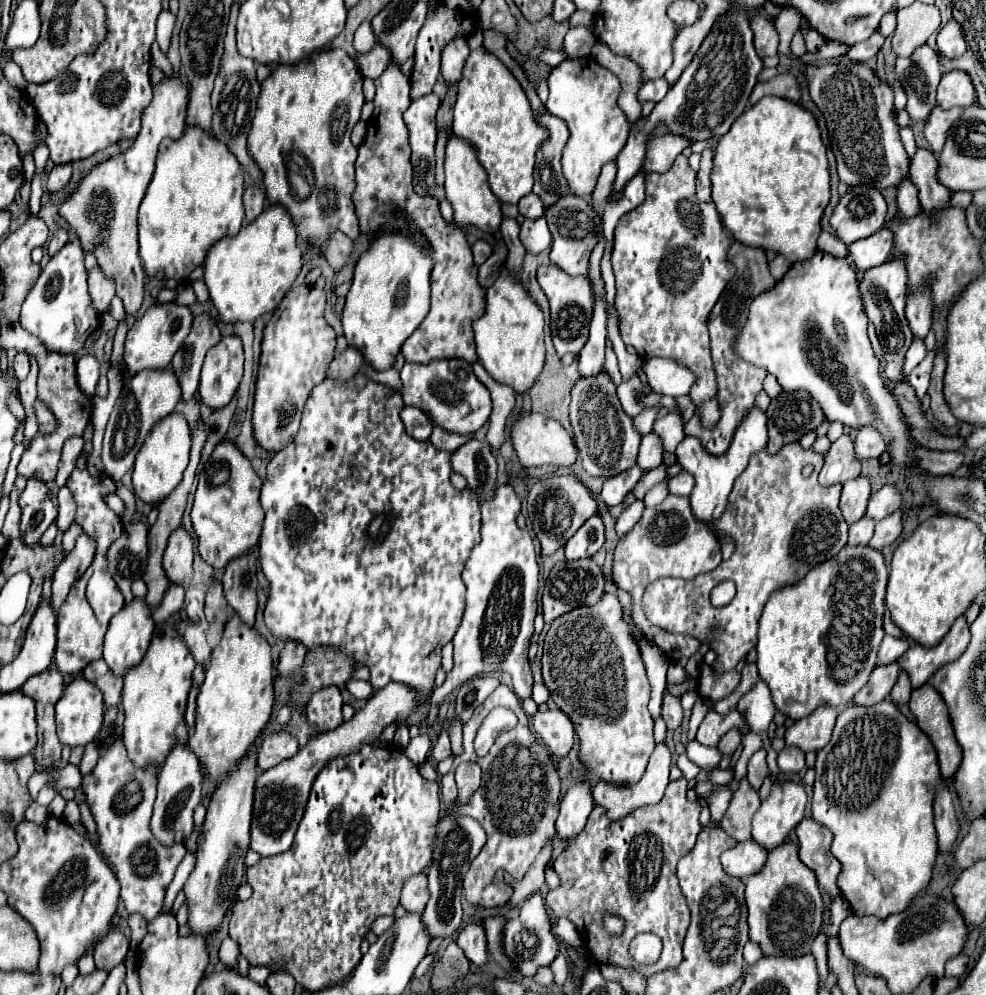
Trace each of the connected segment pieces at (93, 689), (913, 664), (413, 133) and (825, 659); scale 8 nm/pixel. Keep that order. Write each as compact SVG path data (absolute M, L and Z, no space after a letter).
M74 679L56 703L56 727L64 745L84 747L96 739L104 717L102 691L86 679Z
M962 615L954 621L950 631L942 637L942 641L938 645L922 647L922 645L914 643L914 645L910 645L906 655L902 655L902 659L898 659L898 665L900 665L900 669L904 669L908 673L910 681L912 681L912 689L918 689L940 667L958 659L964 653L964 649L968 647L968 641L970 641L970 631L968 631L966 617Z
M430 93L418 99L412 99L410 107L404 113L404 121L410 133L412 145L412 167L414 177L426 181L428 185L434 183L434 145L436 145L436 111L440 99Z
M846 545L834 559L810 569L802 581L778 589L766 603L758 627L758 671L770 687L778 711L802 719L820 705L846 705L866 685L876 667L876 653L884 639L884 593L888 567L884 555L870 545Z

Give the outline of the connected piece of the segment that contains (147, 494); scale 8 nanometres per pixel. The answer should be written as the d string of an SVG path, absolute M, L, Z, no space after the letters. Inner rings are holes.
M172 413L166 419L162 419L162 423L156 423L154 431L150 431L146 443L136 455L132 471L134 493L146 503L162 501L182 481L182 473L188 465L188 453L190 453L190 427L182 413Z

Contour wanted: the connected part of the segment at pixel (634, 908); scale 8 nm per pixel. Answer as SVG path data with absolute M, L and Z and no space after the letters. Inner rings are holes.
M684 777L672 781L658 805L638 807L618 821L610 821L602 807L594 807L586 827L566 843L566 849L552 863L560 877L560 887L550 889L546 907L556 919L564 917L576 925L596 963L636 969L628 955L628 945L638 933L654 933L664 945L656 965L638 969L642 977L648 979L658 971L674 969L682 961L682 941L690 925L690 909L678 885L676 863L694 847L700 833L698 817L708 807L704 797L690 801L686 791L688 781ZM604 911L612 911L626 921L626 929L614 945L606 945L606 935L602 933Z

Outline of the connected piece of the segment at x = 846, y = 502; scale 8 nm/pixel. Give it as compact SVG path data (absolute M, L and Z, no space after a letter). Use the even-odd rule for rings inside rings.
M860 475L858 479L846 481L842 487L842 499L840 499L840 509L844 513L844 519L848 523L854 523L864 517L866 513L866 503L870 499L870 479Z

